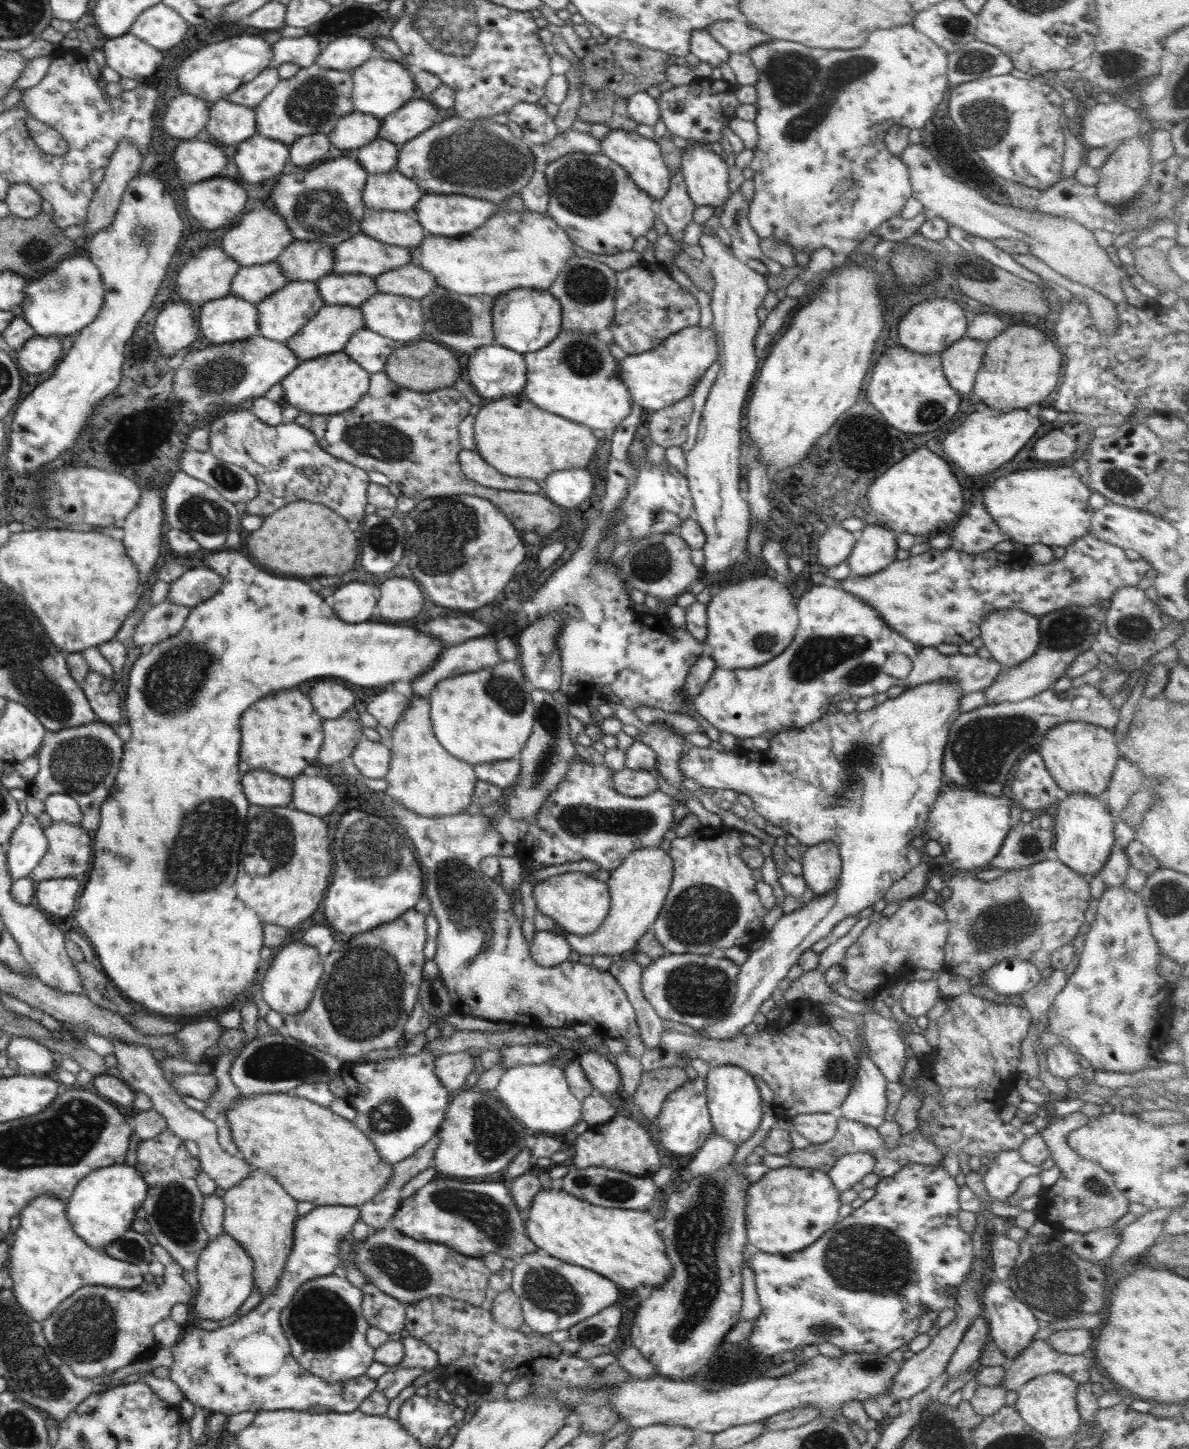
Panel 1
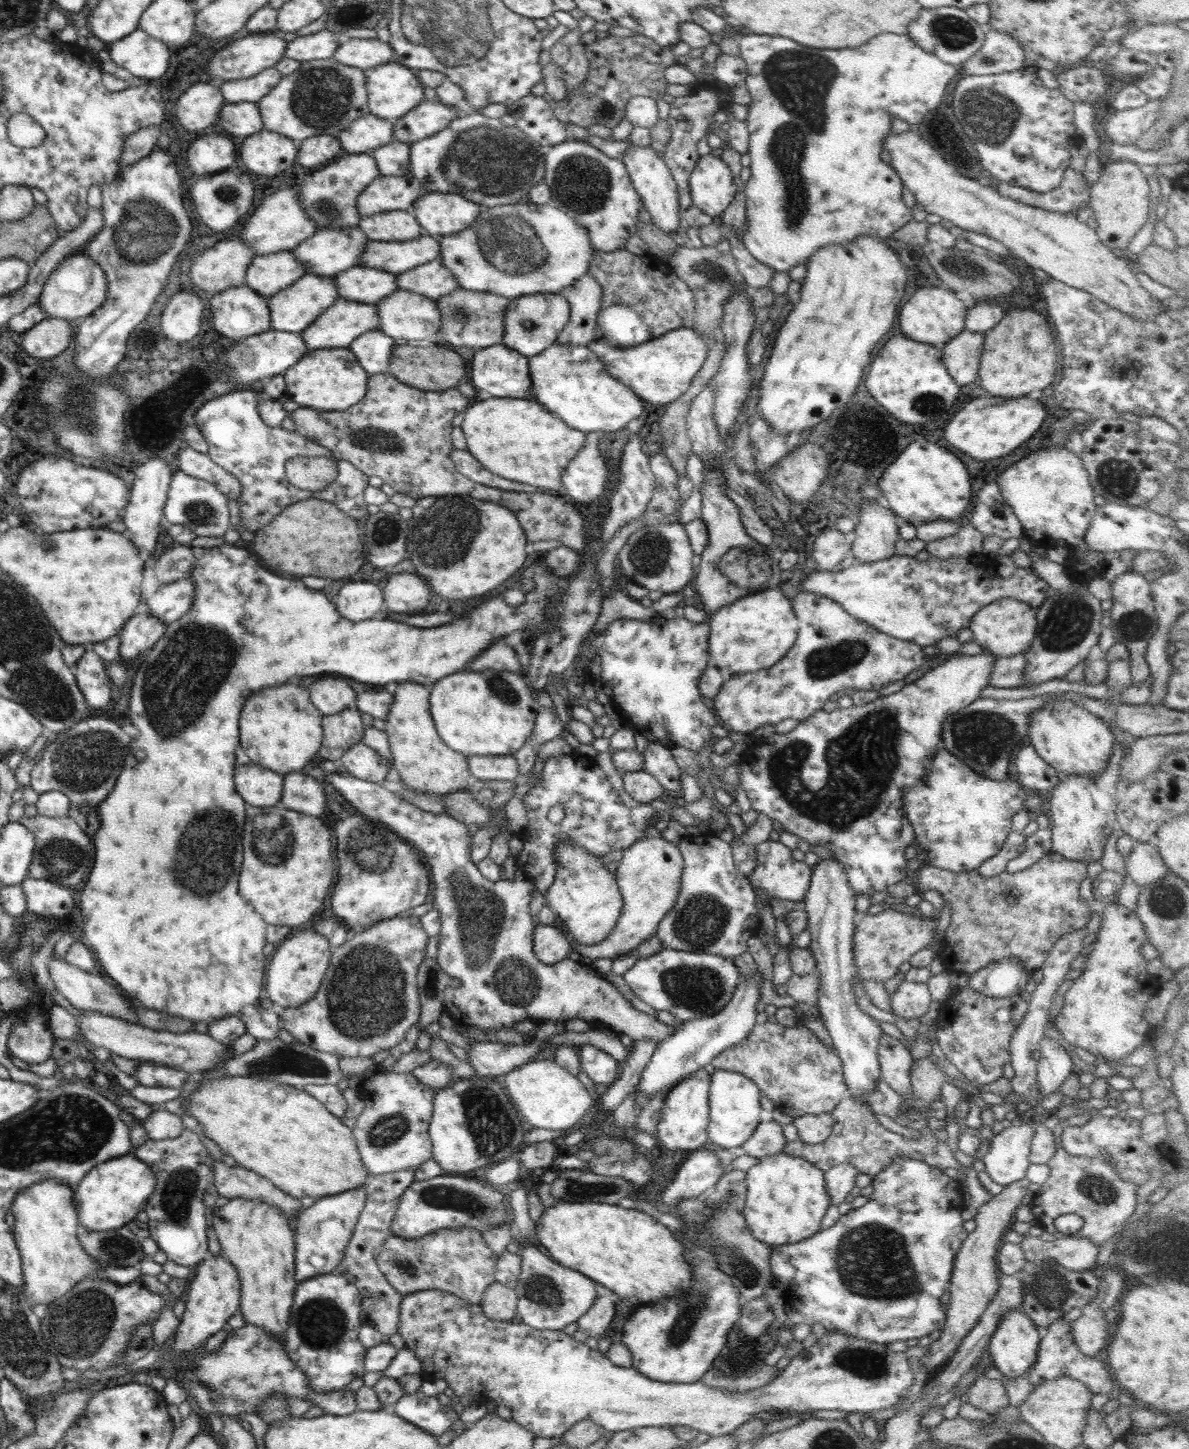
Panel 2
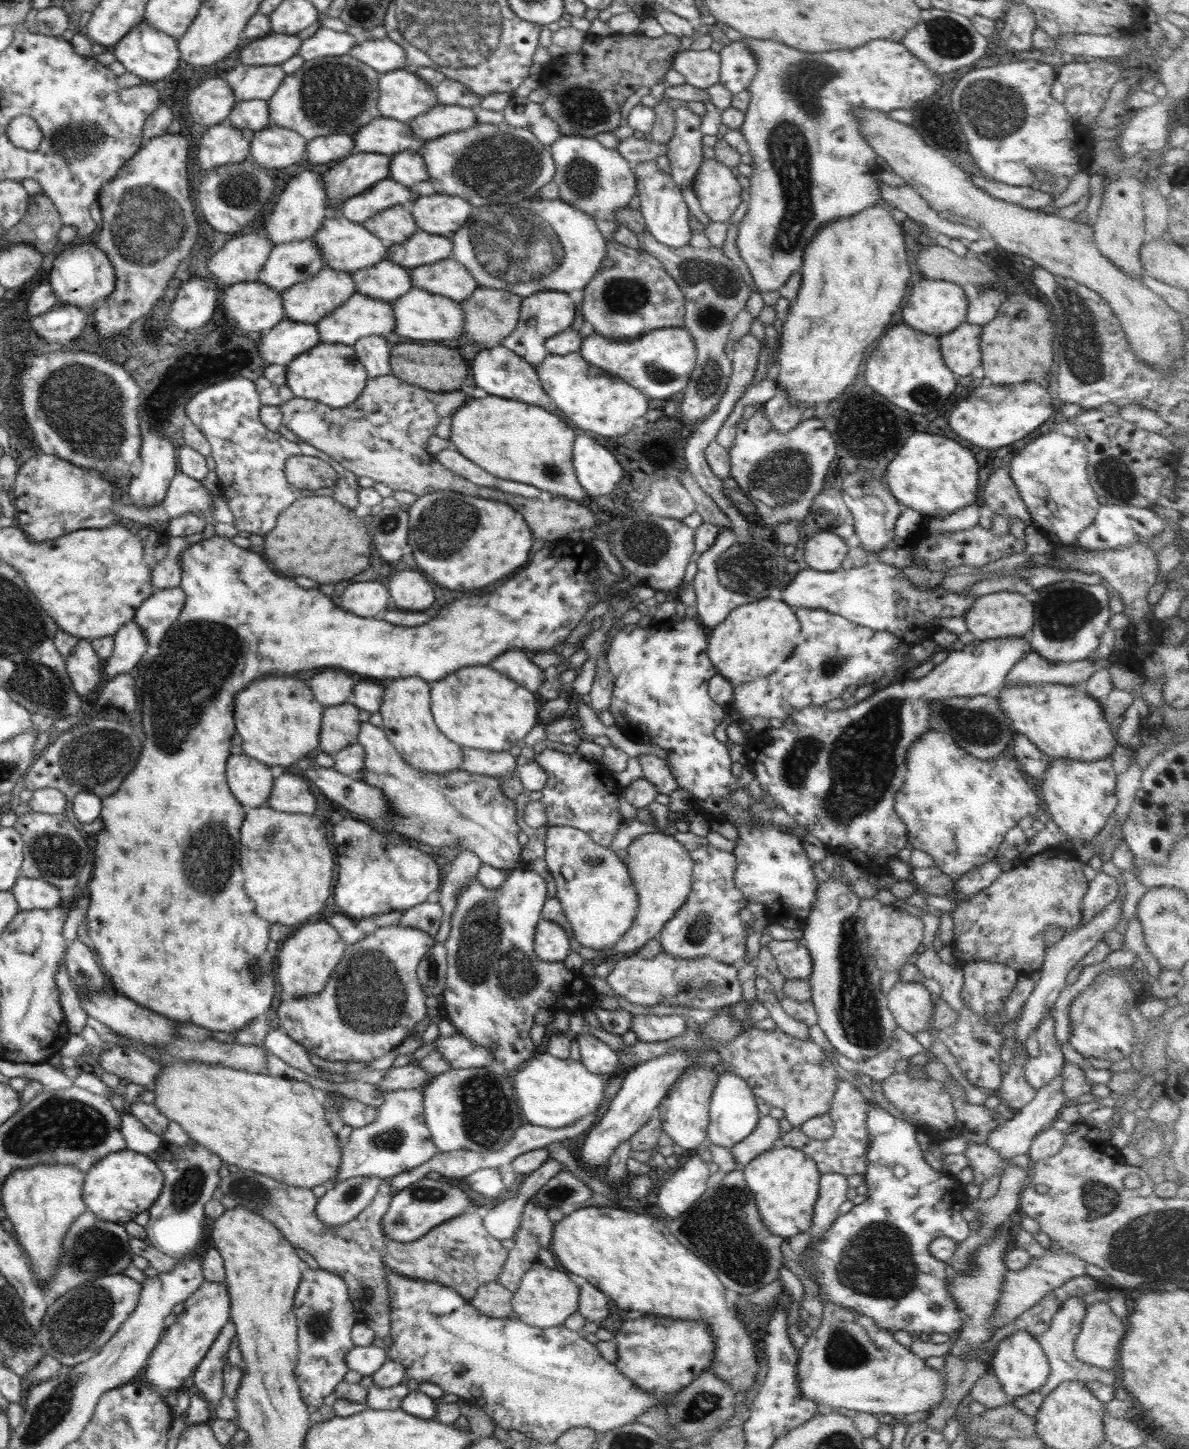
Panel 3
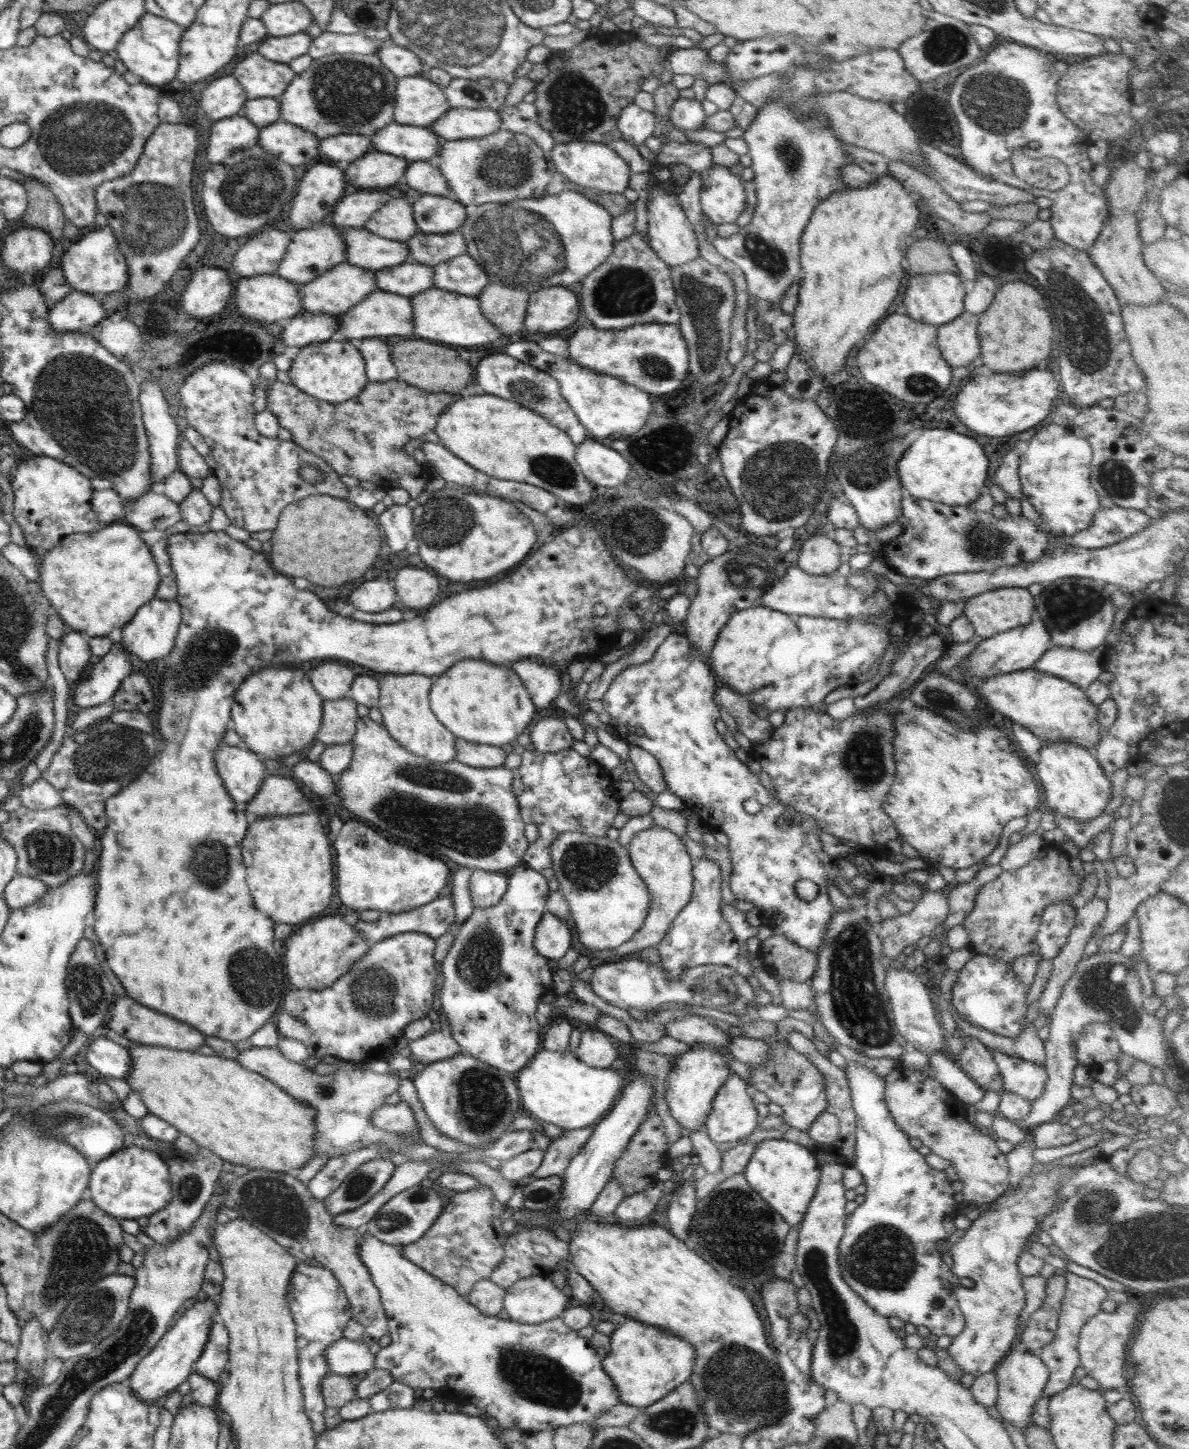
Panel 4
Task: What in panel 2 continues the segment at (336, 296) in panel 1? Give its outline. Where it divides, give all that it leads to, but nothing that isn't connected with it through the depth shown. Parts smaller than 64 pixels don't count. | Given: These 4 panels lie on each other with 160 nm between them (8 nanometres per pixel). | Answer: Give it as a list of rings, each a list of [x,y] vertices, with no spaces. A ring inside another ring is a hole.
[[[360,265],[336,275],[334,284],[340,298],[374,306],[398,289],[396,275]]]

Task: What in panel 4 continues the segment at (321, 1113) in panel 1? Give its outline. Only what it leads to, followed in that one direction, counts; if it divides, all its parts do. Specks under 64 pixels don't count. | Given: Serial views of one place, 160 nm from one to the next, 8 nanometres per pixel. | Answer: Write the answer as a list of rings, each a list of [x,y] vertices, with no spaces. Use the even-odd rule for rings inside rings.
[[[136,1043],[129,1048],[131,1069],[127,1083],[137,1092],[150,1114],[169,1122],[188,1135],[201,1148],[211,1150],[222,1160],[250,1169],[264,1169],[295,1175],[316,1156],[316,1110],[292,1098],[269,1078],[244,1068],[238,1061],[218,1055],[207,1056],[195,1051],[174,1050]]]

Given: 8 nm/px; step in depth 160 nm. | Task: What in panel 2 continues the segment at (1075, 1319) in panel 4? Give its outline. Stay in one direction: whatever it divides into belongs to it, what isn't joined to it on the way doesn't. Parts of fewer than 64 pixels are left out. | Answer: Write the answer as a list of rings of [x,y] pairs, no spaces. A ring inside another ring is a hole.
[[[1059,1319],[1051,1322],[1047,1329],[1047,1334],[1040,1339],[1036,1362],[1034,1362],[1034,1366],[1030,1367],[1030,1373],[1026,1376],[1030,1384],[1036,1387],[1059,1377],[1069,1377],[1082,1382],[1093,1394],[1108,1395],[1117,1388],[1104,1363],[1082,1354],[1075,1345],[1074,1339],[1071,1337],[1071,1323]]]

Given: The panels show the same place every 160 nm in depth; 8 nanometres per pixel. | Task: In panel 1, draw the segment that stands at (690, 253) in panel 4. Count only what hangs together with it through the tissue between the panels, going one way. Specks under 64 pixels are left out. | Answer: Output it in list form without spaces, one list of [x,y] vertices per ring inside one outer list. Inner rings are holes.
[[[611,129],[610,133],[599,140],[601,153],[604,153],[610,160],[623,166],[634,184],[645,190],[654,200],[660,200],[669,189],[671,175],[665,165],[662,153],[655,138],[646,138],[638,135],[636,131]]]

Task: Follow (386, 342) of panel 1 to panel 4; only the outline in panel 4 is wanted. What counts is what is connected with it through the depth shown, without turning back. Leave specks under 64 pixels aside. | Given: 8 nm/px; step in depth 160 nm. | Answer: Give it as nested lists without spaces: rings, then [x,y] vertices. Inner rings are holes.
[[[366,338],[357,343],[365,362],[365,373],[369,382],[388,382],[396,378],[392,364],[391,349],[377,338]]]

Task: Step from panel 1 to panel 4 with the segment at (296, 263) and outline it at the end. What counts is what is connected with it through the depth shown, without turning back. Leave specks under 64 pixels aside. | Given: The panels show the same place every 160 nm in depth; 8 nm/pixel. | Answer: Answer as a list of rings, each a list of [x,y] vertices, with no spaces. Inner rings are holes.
[[[336,226],[343,236],[346,260],[364,270],[376,272],[410,260],[405,241],[382,238],[365,227]]]

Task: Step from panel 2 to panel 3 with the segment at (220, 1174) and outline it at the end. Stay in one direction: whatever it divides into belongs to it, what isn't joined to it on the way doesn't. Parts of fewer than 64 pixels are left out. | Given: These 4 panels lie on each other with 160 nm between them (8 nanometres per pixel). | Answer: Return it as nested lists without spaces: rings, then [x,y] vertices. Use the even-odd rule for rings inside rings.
[[[240,1168],[221,1179],[219,1186],[222,1194],[227,1194],[235,1200],[237,1206],[252,1210],[254,1214],[269,1220],[294,1249],[303,1249],[311,1256],[318,1268],[342,1278],[350,1292],[357,1323],[371,1328],[376,1338],[384,1338],[389,1336],[391,1329],[390,1290],[387,1290],[388,1281],[383,1266],[383,1254],[386,1253],[390,1239],[382,1233],[381,1220],[396,1194],[396,1190],[390,1186],[390,1181],[391,1177],[382,1179],[378,1194],[371,1205],[353,1221],[338,1225],[336,1230],[330,1230],[330,1227],[324,1230],[323,1222],[315,1215],[319,1198],[314,1196],[311,1189],[290,1186],[265,1174]]]

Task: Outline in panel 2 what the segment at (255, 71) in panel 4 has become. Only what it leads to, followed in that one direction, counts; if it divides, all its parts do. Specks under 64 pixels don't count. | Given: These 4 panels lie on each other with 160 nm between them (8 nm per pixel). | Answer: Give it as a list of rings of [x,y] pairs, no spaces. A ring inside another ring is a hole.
[[[276,67],[265,68],[252,78],[242,80],[230,80],[218,85],[225,102],[237,103],[248,101],[257,103],[265,97],[274,87],[280,83],[283,75],[276,70]]]

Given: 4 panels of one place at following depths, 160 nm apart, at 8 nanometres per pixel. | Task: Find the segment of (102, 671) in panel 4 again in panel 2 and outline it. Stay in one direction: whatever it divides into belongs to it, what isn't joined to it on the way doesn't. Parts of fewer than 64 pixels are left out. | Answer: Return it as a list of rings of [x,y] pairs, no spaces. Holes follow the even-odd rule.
[[[151,614],[134,615],[121,628],[119,653],[124,663],[152,648],[165,635],[168,624]]]

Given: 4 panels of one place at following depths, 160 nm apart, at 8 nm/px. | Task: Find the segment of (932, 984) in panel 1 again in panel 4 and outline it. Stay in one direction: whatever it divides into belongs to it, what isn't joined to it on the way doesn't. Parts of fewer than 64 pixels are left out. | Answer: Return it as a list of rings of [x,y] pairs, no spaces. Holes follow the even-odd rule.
[[[894,964],[885,972],[885,989],[888,993],[894,1024],[898,1033],[906,1040],[910,1048],[922,1052],[935,1053],[945,1049],[946,1032],[942,1023],[936,1019],[929,990],[921,980],[918,980],[911,970],[899,970]]]

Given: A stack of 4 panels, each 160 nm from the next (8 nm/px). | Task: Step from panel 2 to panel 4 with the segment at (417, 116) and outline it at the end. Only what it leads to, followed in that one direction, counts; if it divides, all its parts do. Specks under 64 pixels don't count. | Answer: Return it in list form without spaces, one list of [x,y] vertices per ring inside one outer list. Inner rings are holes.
[[[451,108],[430,130],[442,140],[482,138],[501,128],[498,111],[492,109]]]

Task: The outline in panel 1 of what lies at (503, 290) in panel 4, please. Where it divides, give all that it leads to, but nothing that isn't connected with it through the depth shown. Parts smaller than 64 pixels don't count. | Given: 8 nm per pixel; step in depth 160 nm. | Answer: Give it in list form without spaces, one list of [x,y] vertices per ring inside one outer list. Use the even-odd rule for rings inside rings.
[[[436,286],[432,294],[422,298],[420,301],[422,316],[424,317],[424,337],[431,339],[434,343],[444,345],[454,352],[472,352],[482,346],[496,345],[493,332],[493,320],[490,316],[494,299],[488,296],[472,296],[466,294],[456,294],[444,288]]]

